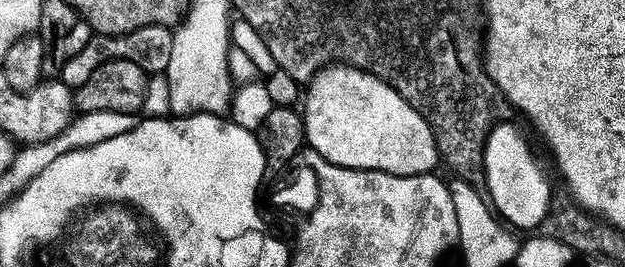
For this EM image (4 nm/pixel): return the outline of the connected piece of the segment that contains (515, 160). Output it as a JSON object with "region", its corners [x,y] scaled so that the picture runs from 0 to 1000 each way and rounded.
{"region":[[[800,453],[786,479],[773,566],[773,644],[786,772],[814,846],[854,861],[866,846],[883,768],[880,693],[843,528],[819,464]]]}

